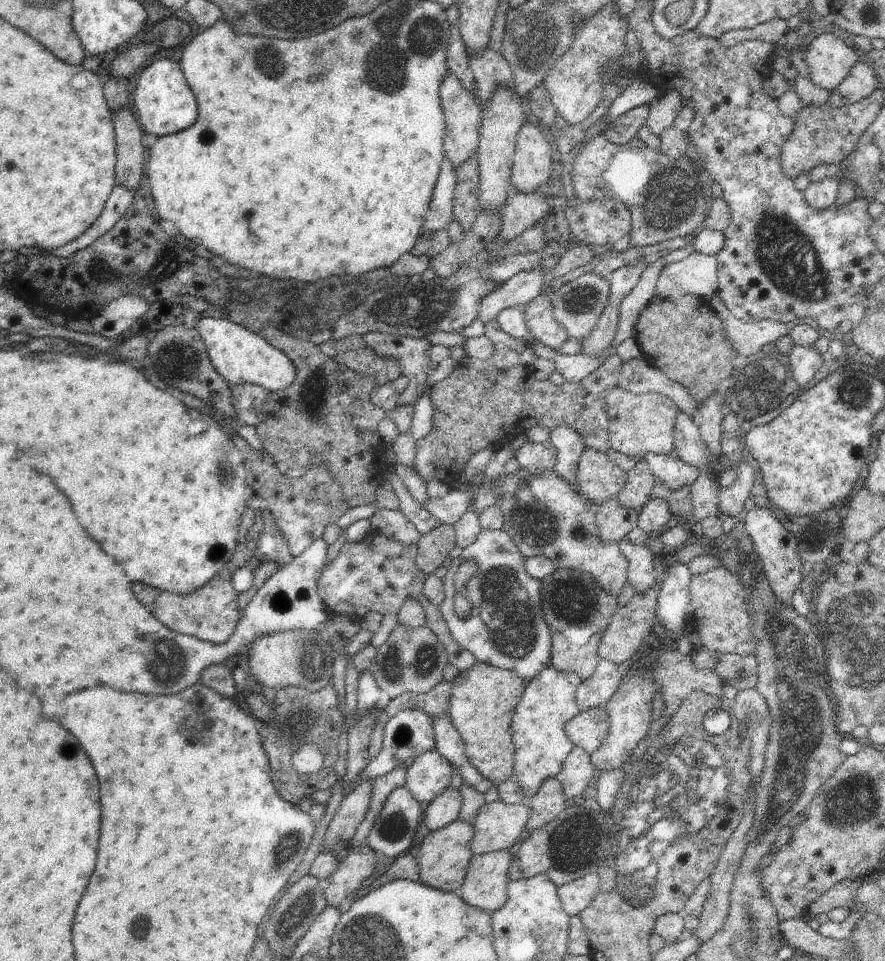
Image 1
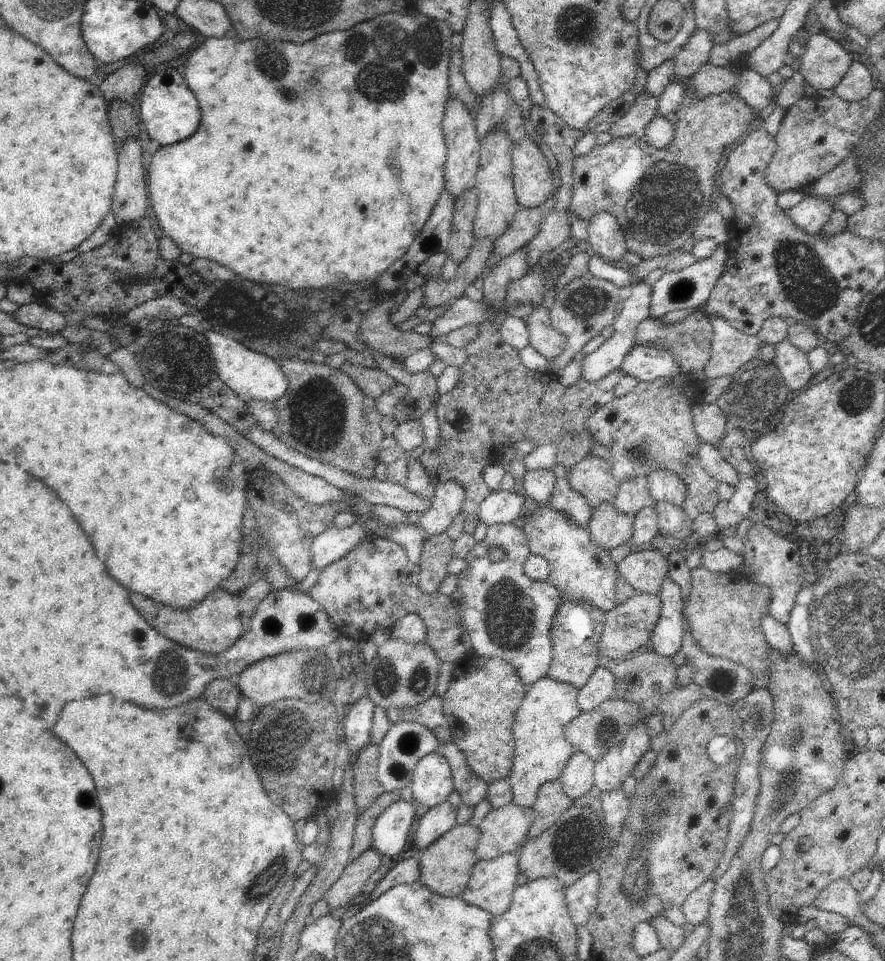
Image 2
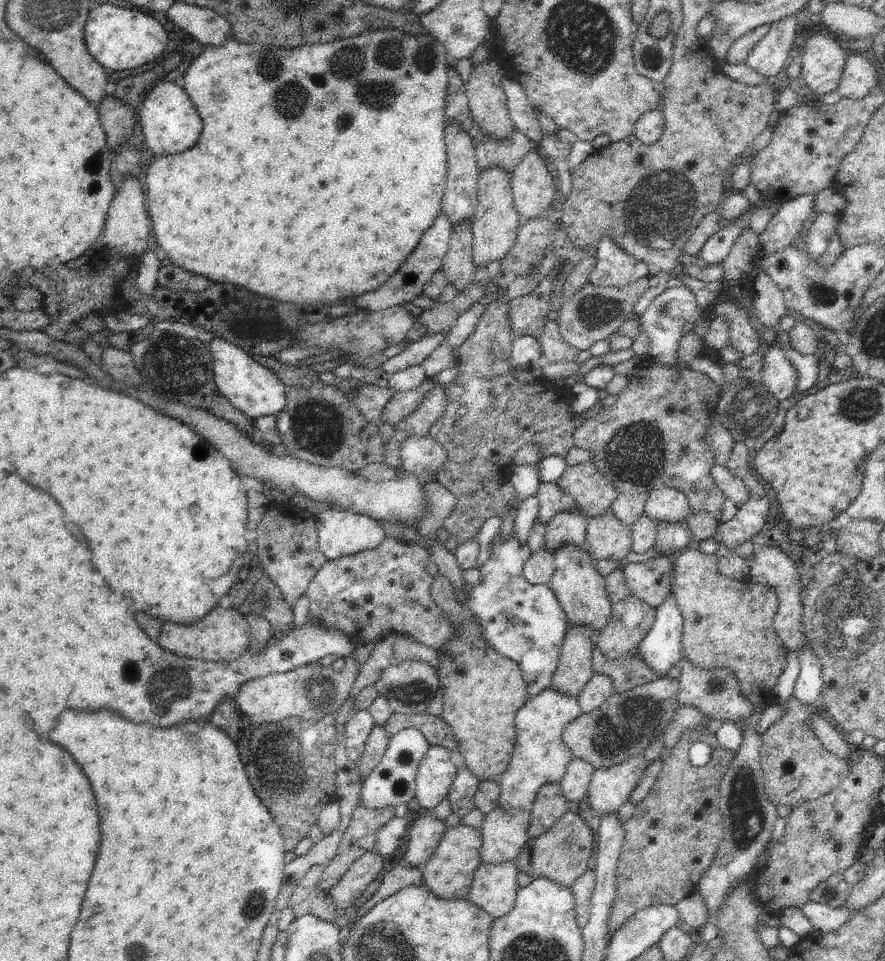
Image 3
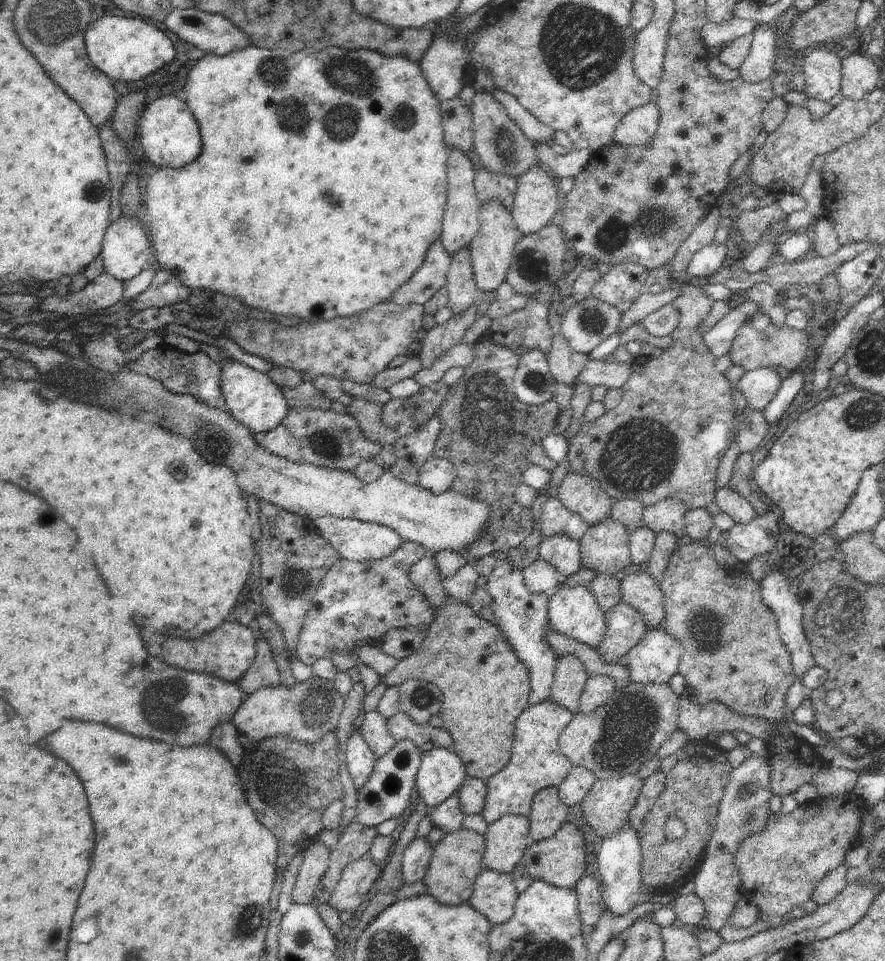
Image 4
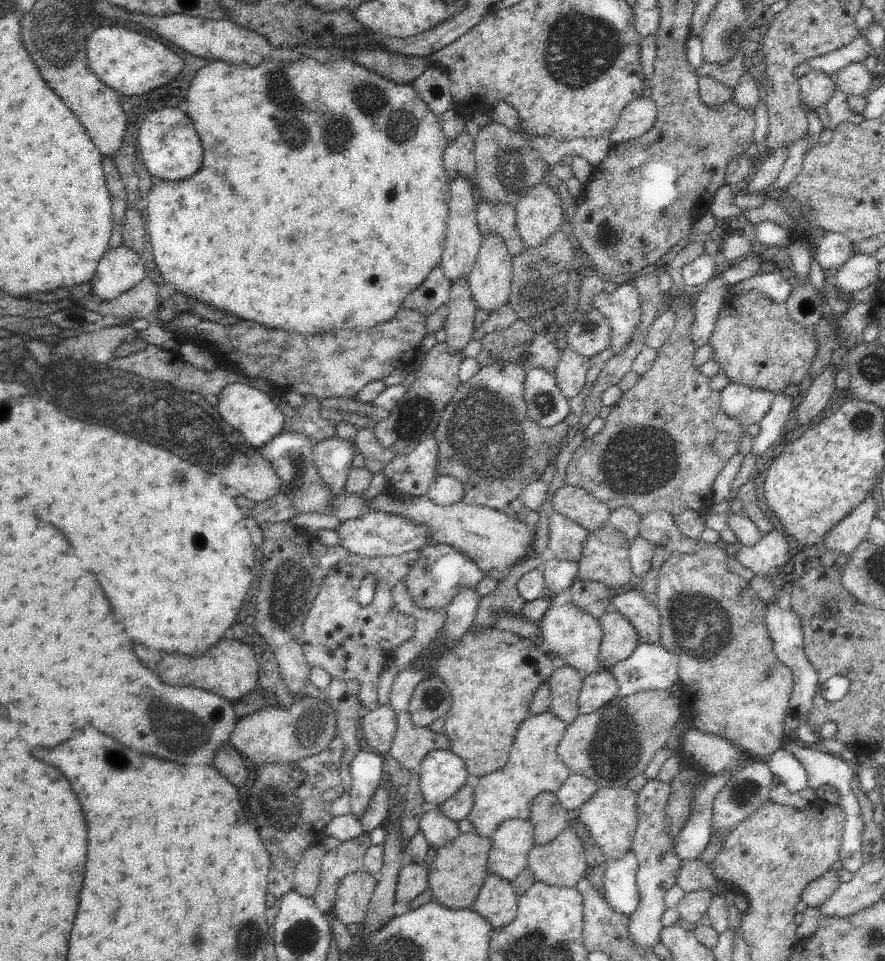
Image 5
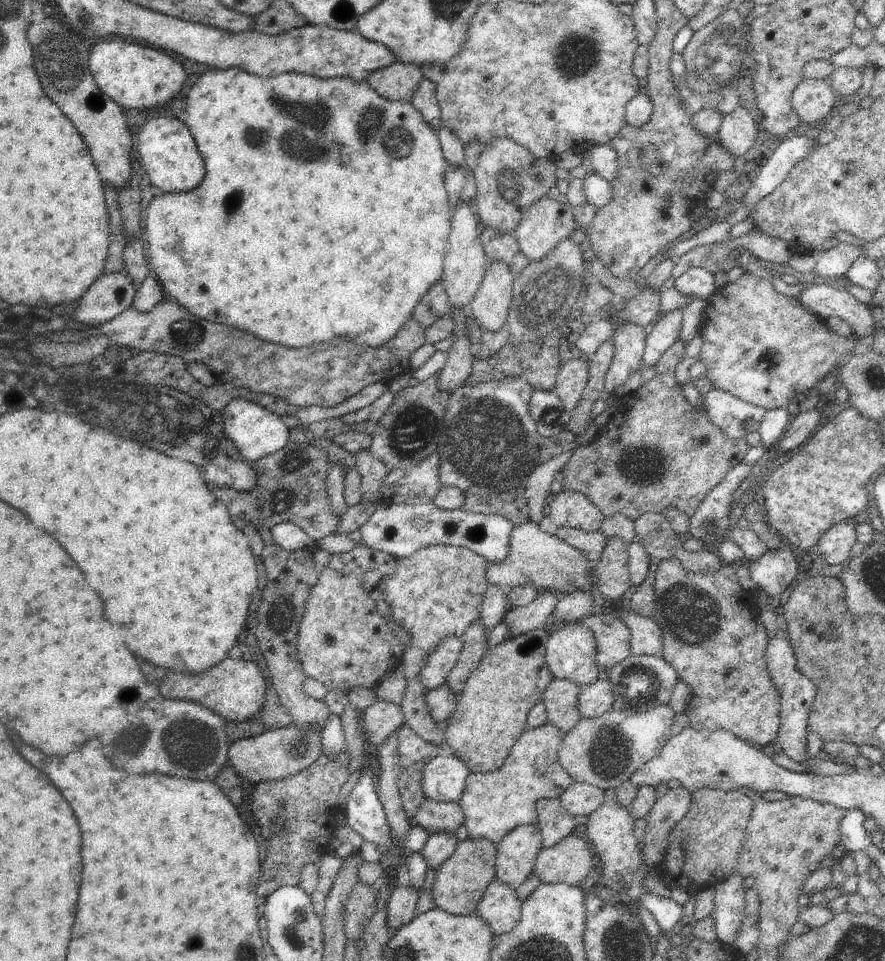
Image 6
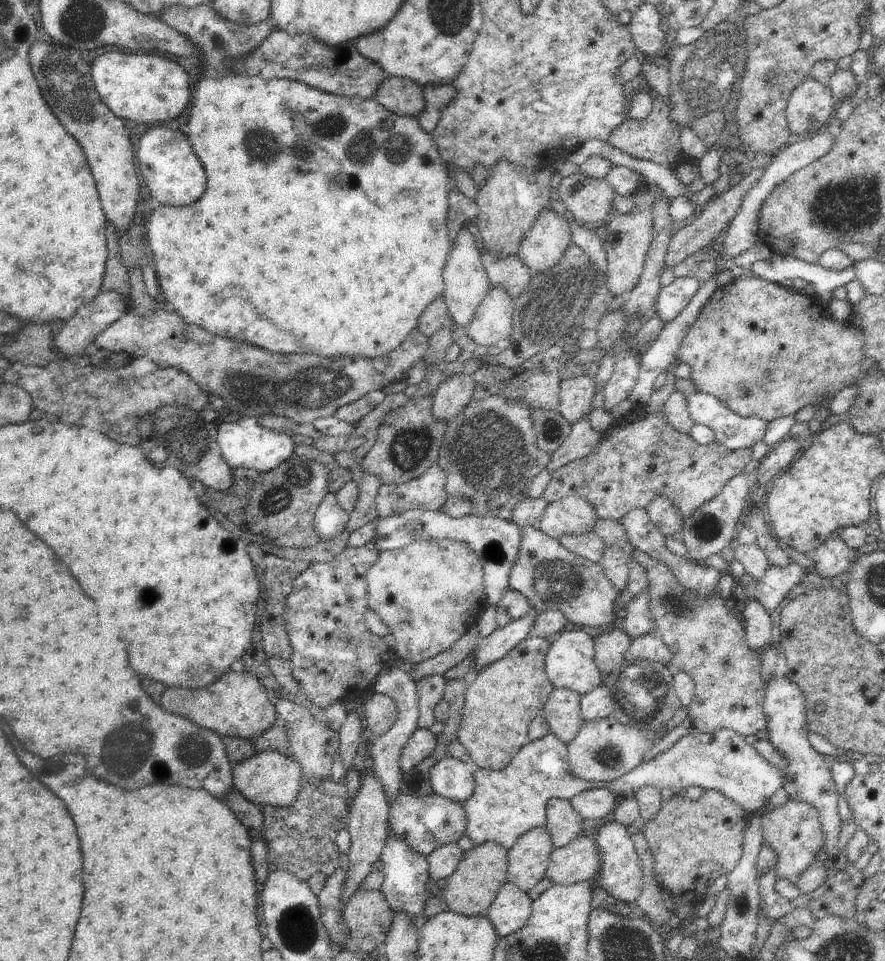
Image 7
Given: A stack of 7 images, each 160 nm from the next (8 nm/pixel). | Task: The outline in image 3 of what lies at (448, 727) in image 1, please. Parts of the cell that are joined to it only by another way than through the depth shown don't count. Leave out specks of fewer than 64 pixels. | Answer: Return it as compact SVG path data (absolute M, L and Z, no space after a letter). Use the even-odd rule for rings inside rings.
M458 768L458 773L454 783L450 788L448 800L452 804L452 813L463 818L474 808L474 794L478 792L480 780L468 768Z

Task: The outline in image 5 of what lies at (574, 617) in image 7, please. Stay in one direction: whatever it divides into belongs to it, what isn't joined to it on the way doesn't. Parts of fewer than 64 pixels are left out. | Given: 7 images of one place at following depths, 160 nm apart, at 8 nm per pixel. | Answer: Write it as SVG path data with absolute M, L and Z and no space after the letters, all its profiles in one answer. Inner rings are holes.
M387 488L371 503L365 503L361 496L350 494L345 490L340 497L333 496L330 511L341 521L361 517L368 511L386 511L401 514L417 523L427 524L431 534L429 544L446 543L464 551L466 556L469 556L470 560L473 560L485 573L490 570L508 572L508 569L526 559L533 552L535 528L534 530L528 528L526 524L502 514L502 511L469 505L464 501L441 507L435 505L426 495L423 497L402 496Z

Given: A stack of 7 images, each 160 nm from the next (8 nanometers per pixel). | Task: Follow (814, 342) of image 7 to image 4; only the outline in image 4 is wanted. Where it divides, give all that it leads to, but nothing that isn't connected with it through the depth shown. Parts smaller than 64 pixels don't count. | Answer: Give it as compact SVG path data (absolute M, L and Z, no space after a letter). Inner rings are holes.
M751 318L744 321L736 332L732 348L728 352L732 364L742 367L745 373L758 368L776 370L779 365L784 366L790 373L796 371L811 347L807 330L799 331L786 324L778 329L774 324L770 324L769 330L765 330L761 335L755 332L750 321Z

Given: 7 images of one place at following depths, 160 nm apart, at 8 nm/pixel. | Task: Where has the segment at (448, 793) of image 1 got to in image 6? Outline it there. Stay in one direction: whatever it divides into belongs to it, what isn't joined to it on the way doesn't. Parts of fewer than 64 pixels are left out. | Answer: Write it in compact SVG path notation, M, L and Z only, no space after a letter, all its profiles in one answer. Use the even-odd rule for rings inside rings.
M401 886L391 892L387 904L387 923L392 936L416 918L414 909L419 894L420 891L416 891L412 886Z

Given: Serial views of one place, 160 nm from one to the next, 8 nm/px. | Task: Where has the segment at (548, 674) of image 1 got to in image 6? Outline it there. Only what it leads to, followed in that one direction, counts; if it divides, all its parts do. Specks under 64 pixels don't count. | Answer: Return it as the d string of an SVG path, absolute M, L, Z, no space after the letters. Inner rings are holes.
M546 722L542 728L524 732L520 736L520 740L514 743L508 758L500 768L487 773L470 773L468 775L466 790L458 803L463 810L463 825L468 829L470 839L477 841L486 839L497 845L516 827L536 824L538 820L536 803L538 800L544 797L561 797L564 794L564 791L575 782L559 763L559 746L564 737L565 734L559 728Z

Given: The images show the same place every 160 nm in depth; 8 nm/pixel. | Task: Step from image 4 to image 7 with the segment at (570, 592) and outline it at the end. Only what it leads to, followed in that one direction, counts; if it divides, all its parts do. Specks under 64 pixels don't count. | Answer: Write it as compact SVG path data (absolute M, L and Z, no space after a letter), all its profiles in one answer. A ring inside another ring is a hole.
M573 627L563 632L558 640L551 641L545 660L545 671L554 688L569 688L581 695L588 694L604 680L601 670L595 663L595 640L581 627Z

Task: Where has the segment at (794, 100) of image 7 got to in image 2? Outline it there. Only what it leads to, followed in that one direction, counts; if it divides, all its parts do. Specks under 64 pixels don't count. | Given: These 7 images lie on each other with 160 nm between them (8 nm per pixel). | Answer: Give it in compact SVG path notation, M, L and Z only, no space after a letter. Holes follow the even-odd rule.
M822 33L810 37L806 46L798 66L802 76L816 92L836 89L854 61L853 56L838 42Z

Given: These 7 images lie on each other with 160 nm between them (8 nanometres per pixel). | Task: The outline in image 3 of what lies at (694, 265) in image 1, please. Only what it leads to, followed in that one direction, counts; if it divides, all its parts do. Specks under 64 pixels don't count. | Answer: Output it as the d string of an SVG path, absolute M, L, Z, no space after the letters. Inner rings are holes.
M687 286L668 288L658 295L640 317L641 329L648 334L649 350L641 356L652 362L652 366L674 366L678 362L679 342L683 338L684 325L697 316L697 305L694 293Z

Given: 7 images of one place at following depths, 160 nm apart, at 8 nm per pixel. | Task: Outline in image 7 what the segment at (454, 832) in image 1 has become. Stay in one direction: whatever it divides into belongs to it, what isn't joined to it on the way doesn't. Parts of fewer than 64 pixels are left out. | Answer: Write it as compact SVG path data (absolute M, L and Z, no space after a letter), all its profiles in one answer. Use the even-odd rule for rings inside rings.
M488 841L480 846L474 847L463 855L458 868L447 878L444 896L442 897L448 909L455 913L466 915L467 917L486 917L492 904L500 889L504 886L507 880L507 852L501 844L494 841Z

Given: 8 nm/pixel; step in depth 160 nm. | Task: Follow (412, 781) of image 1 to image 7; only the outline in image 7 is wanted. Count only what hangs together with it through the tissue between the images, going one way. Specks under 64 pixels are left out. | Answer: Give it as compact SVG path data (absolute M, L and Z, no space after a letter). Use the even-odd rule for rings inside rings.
M449 755L443 757L429 772L433 792L463 803L475 791L475 772L478 769L472 762L465 763Z

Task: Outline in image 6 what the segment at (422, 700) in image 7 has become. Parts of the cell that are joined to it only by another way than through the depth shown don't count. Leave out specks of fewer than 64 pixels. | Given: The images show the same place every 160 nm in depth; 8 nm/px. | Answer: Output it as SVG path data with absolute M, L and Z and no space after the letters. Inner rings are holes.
M449 635L429 656L420 674L420 682L426 691L433 691L445 684L448 673L456 664L463 647L463 638Z

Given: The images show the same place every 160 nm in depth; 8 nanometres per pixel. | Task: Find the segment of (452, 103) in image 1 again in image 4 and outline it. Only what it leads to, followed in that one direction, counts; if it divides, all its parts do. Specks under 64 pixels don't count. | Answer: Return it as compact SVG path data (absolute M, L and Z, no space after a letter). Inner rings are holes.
M450 149L447 158L448 196L447 205L443 214L441 243L452 258L459 250L470 244L479 231L479 214L481 202L476 196L475 176L477 164L473 157L466 156L460 149Z

